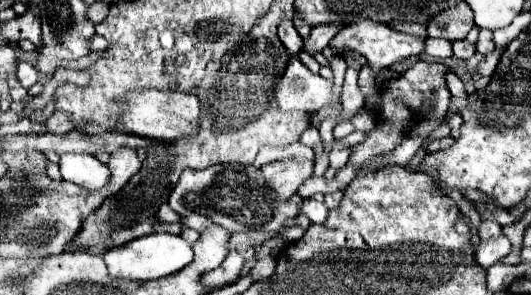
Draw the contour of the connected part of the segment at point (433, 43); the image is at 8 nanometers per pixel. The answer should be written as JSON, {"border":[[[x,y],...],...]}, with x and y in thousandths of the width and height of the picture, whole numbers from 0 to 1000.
{"border":[[[806,129],[798,183],[814,190],[814,197],[829,197],[829,203],[847,197],[851,190],[851,142],[829,136],[829,129]]]}

